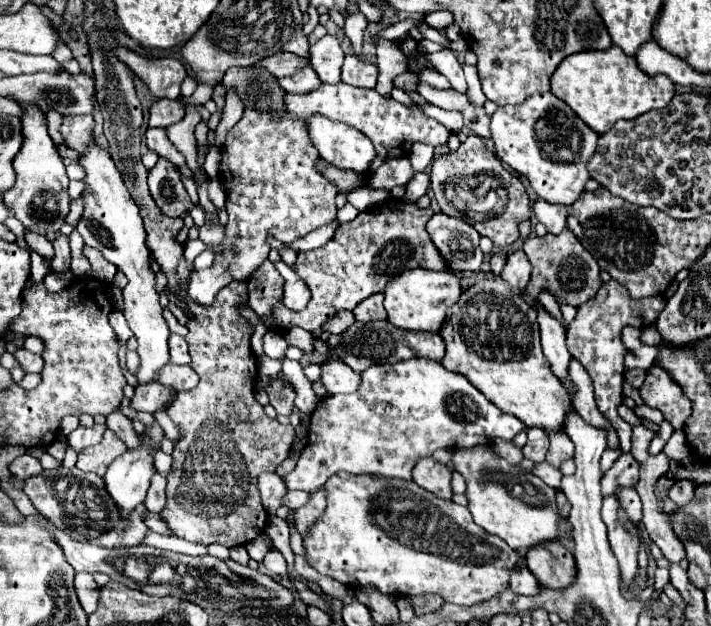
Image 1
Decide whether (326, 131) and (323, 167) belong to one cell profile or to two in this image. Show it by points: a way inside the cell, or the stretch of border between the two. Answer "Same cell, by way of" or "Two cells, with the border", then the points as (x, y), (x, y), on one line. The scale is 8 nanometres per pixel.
Two cells, with the border (321, 160), (326, 161), (326, 163), (330, 163), (330, 165), (333, 165), (335, 168), (338, 169), (359, 173), (363, 176), (367, 175)

